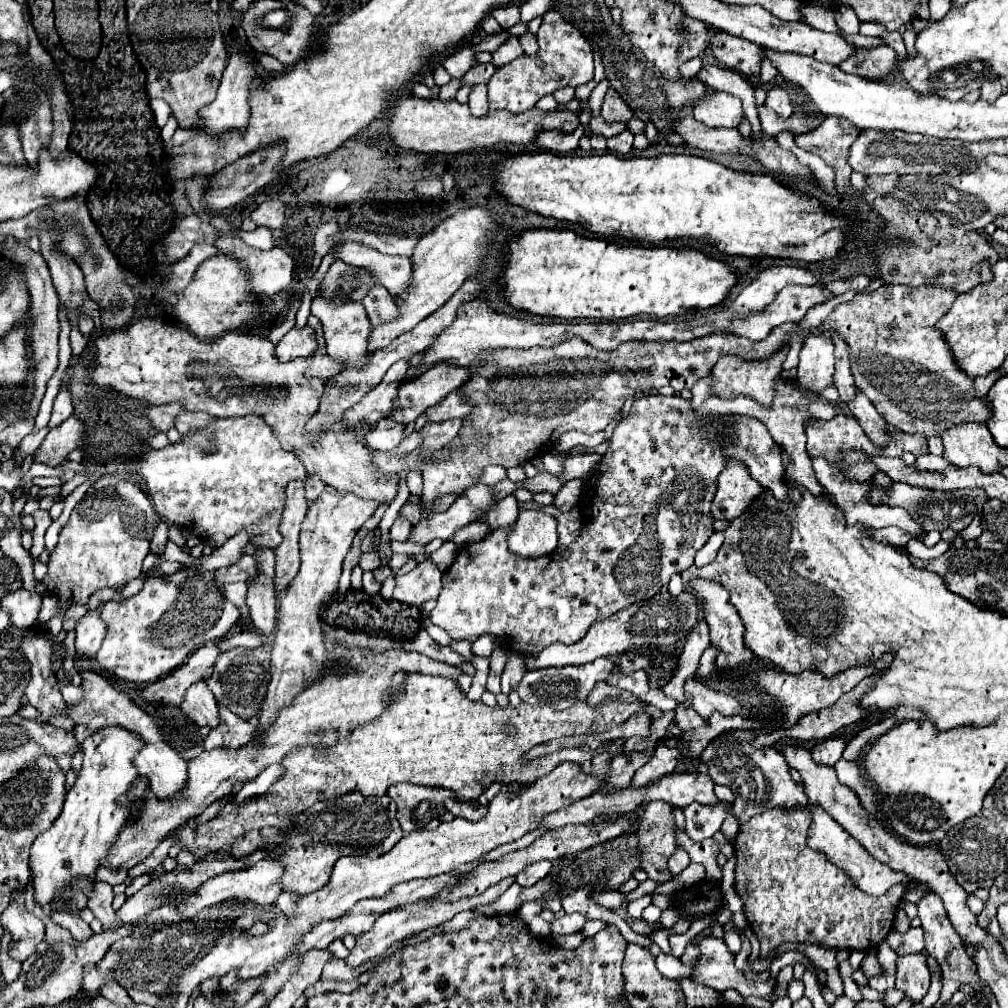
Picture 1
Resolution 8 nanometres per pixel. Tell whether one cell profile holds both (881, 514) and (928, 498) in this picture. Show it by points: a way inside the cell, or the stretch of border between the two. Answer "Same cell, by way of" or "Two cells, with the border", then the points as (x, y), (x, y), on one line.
Two cells, with the border (870, 489), (867, 493), (869, 503), (889, 505), (890, 507), (903, 507), (918, 523), (924, 526), (926, 532)

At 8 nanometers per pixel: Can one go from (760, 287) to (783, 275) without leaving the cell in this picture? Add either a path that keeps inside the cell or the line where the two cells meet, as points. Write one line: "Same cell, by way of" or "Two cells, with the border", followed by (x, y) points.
Same cell, by way of (770, 283)

